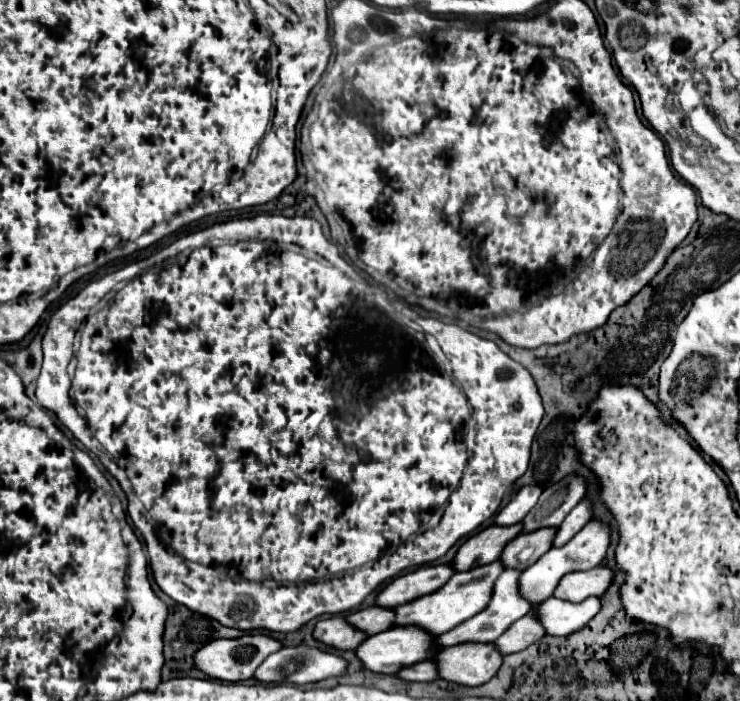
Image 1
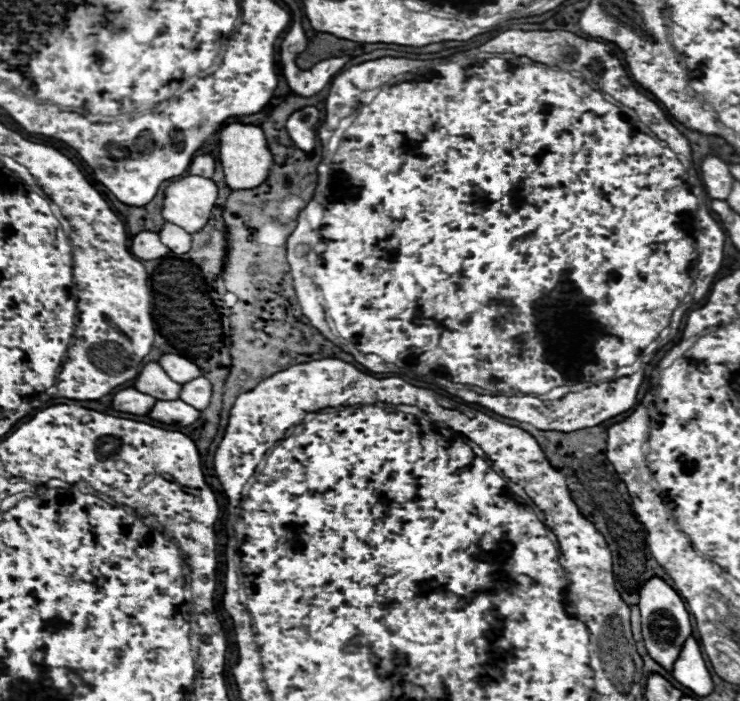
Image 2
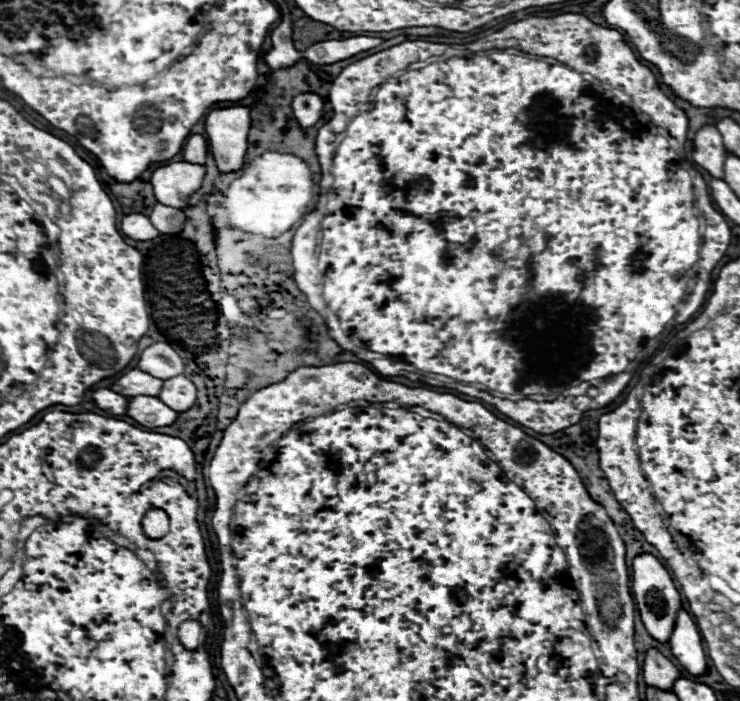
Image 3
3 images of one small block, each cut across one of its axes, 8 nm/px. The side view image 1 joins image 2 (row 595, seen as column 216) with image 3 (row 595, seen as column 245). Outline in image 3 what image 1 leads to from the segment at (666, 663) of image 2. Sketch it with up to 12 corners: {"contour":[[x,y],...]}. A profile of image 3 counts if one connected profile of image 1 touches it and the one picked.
{"contour":[[634,558],[632,592],[654,640],[666,644],[682,608],[668,570]]}

